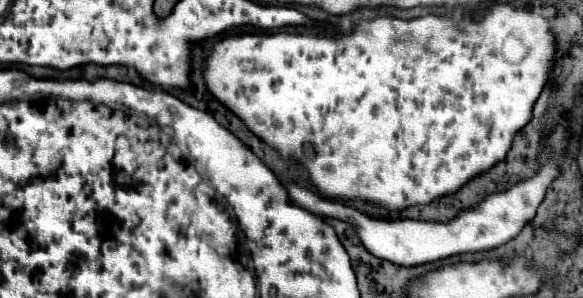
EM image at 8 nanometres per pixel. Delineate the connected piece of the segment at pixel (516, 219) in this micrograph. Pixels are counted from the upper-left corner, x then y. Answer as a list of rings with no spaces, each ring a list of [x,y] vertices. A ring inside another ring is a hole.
[[[556,129],[550,133],[548,141],[548,159],[542,163],[540,171],[536,177],[526,179],[516,183],[514,187],[510,187],[508,191],[502,193],[490,193],[482,203],[476,205],[476,209],[466,209],[462,211],[456,219],[448,221],[448,223],[428,223],[428,221],[412,221],[412,219],[400,219],[400,221],[384,221],[384,219],[372,219],[366,217],[364,213],[350,209],[338,201],[330,201],[330,199],[322,199],[318,193],[312,193],[308,189],[302,189],[294,183],[286,185],[286,189],[290,191],[290,197],[296,205],[304,207],[306,211],[320,215],[320,217],[332,217],[332,219],[340,219],[344,223],[348,223],[350,227],[356,229],[362,245],[368,249],[368,253],[372,253],[378,259],[396,263],[396,265],[420,265],[420,263],[430,263],[430,261],[438,261],[438,259],[446,259],[458,253],[468,253],[468,251],[488,251],[488,249],[496,249],[500,245],[504,245],[506,241],[514,239],[524,225],[528,225],[534,215],[536,209],[548,189],[548,185],[558,177],[558,159],[562,157],[564,149],[566,149],[566,129]]]

